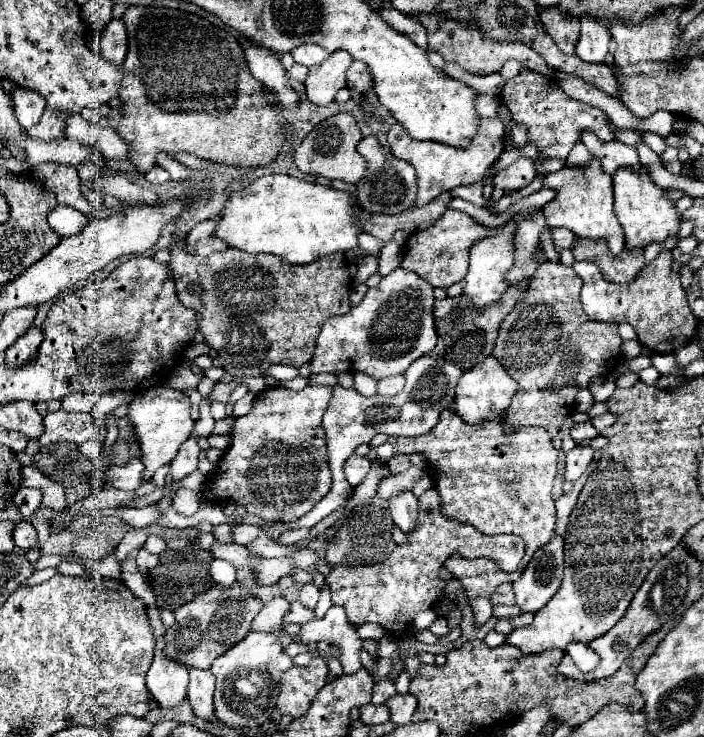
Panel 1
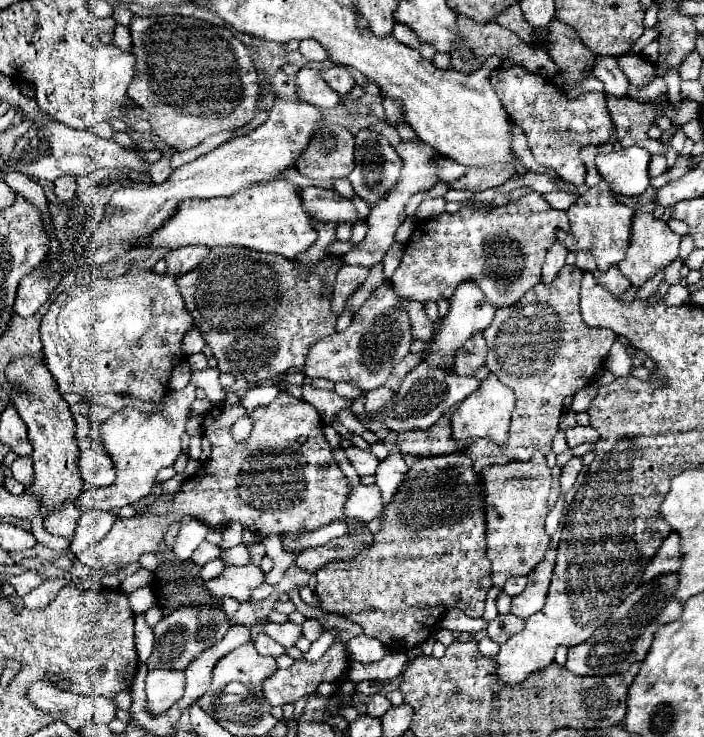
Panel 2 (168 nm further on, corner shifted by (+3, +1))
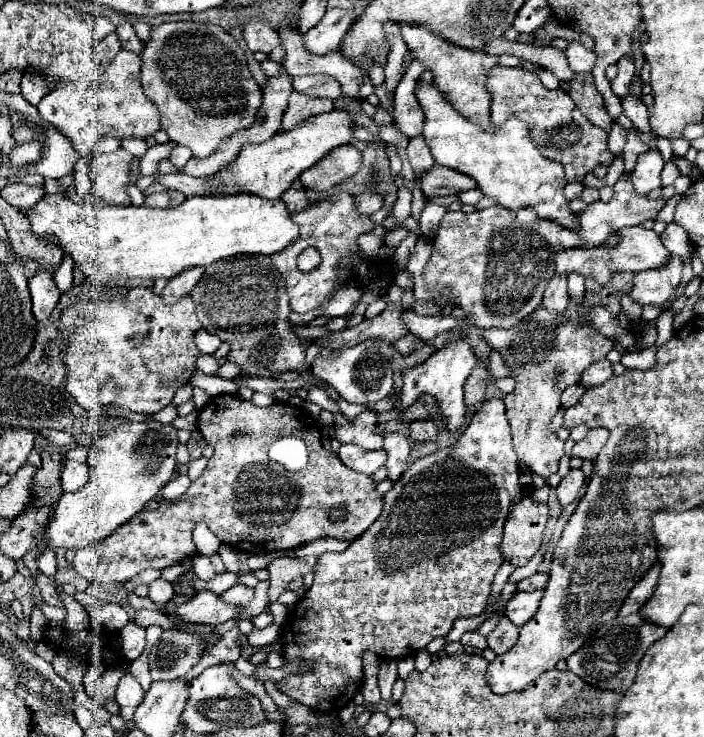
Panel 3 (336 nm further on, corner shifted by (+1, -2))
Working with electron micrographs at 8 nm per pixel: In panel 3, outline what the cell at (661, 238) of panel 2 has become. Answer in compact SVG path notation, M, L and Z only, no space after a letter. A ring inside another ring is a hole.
M670 256L670 260L652 270L642 270L634 274L634 286L630 296L646 306L646 304L656 304L656 306L666 306L668 300L674 296L676 288L682 282L682 262L678 256Z

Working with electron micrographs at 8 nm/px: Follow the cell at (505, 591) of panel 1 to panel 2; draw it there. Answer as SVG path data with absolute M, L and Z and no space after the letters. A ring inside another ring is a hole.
M514 577L514 579L506 581L504 591L506 591L510 597L514 597L514 595L520 595L520 593L524 591L524 587L526 587L526 577Z

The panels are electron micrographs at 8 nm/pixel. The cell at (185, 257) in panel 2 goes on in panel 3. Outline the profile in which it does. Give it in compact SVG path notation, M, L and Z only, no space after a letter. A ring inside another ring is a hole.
M188 268L186 272L180 272L178 276L174 276L172 280L168 280L162 298L166 304L174 304L176 300L180 300L182 296L190 294L190 290L198 284L200 276L202 276L204 268Z

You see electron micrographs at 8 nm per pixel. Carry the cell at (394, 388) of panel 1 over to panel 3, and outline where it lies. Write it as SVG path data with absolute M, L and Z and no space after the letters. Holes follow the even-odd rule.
M364 410L362 414L358 414L356 418L352 418L348 422L348 428L342 428L342 416L336 416L334 436L342 444L356 444L356 446L360 446L364 450L380 450L384 438L374 434L376 420L378 420L376 412Z

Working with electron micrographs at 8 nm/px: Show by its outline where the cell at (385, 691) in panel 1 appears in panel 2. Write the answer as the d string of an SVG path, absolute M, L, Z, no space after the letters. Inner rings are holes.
M378 693L378 695L368 695L366 697L366 707L368 707L368 715L370 717L382 717L392 705L390 705L390 701L386 699L386 695L382 695L382 693Z

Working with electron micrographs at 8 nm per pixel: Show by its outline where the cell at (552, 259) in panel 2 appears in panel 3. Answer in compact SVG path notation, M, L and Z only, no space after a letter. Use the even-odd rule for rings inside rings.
M554 274L548 280L546 292L544 292L544 300L542 306L548 308L550 312L562 312L568 304L568 288L566 288L566 276Z

